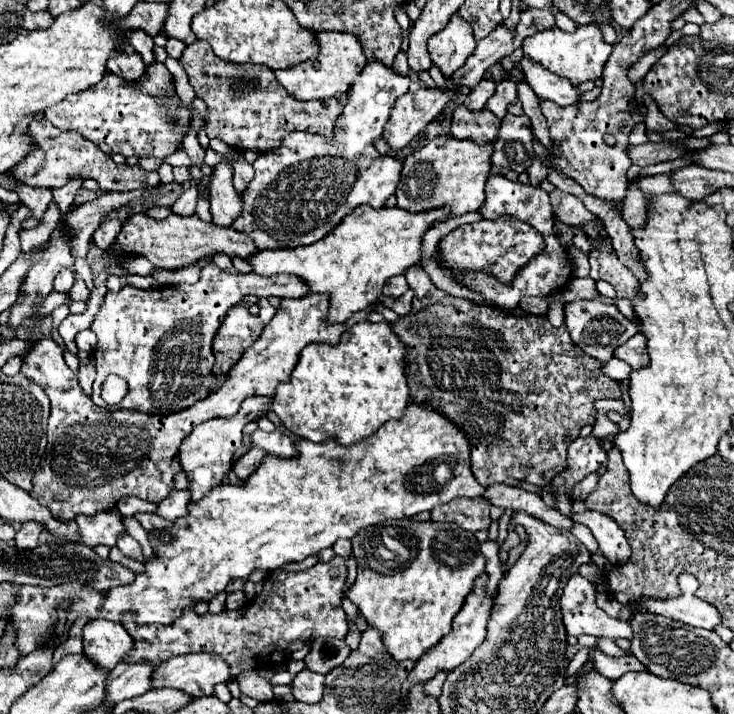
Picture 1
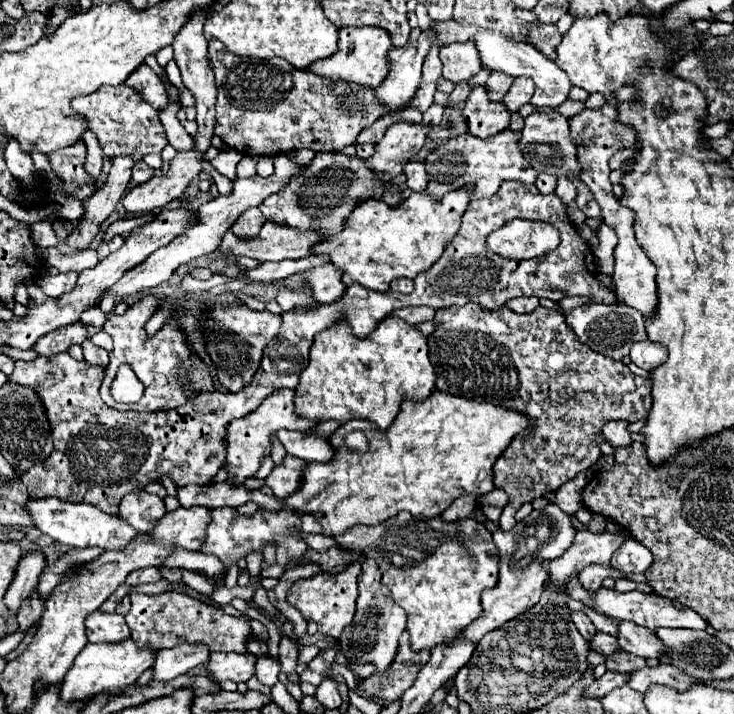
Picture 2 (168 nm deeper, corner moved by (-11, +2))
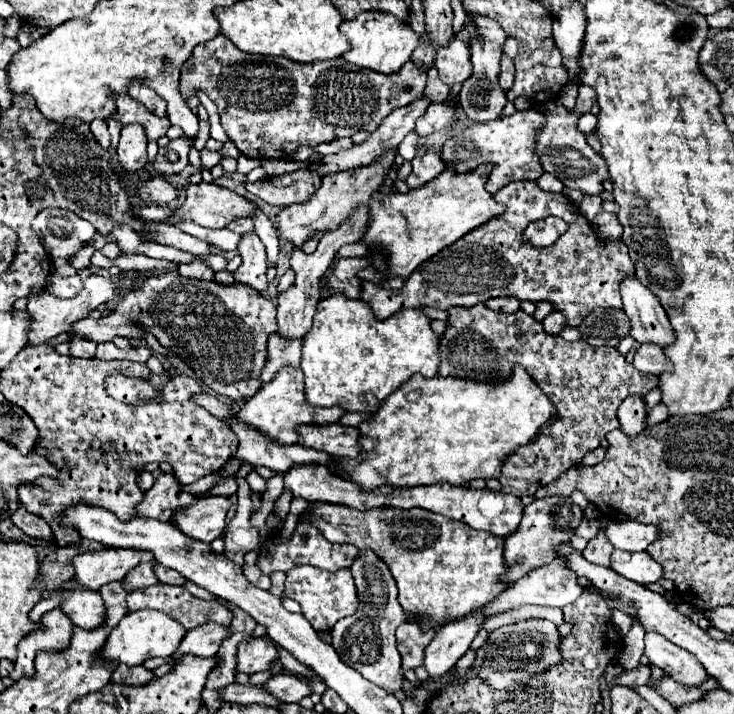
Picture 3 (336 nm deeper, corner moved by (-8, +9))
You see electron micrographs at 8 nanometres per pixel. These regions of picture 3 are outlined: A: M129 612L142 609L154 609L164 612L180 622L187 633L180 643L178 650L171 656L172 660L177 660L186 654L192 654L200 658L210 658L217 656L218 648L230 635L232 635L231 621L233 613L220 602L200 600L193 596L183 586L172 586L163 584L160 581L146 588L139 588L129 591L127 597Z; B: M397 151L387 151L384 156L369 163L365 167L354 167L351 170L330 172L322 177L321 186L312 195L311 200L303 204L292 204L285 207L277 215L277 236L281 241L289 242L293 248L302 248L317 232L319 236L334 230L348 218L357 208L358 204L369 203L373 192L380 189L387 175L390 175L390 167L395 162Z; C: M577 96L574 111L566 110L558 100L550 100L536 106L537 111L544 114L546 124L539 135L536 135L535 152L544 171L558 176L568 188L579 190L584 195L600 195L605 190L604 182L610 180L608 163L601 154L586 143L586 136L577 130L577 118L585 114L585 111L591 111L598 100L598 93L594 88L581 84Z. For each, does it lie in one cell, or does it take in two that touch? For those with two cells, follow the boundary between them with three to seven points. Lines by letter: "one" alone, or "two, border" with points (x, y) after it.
A: two, border (230, 626), (207, 621), (186, 630)
B: one
C: one

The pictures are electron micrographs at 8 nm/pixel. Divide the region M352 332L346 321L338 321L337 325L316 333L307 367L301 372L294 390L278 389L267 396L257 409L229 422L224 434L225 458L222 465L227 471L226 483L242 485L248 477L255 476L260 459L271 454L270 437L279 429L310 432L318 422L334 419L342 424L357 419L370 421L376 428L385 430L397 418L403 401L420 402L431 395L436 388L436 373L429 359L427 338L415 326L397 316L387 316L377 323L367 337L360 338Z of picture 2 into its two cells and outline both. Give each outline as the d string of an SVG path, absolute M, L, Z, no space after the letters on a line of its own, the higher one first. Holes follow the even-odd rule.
M387 316L379 321L367 337L360 338L352 332L346 321L338 321L337 325L316 333L307 367L301 372L299 383L294 388L294 412L310 422L334 419L342 424L357 419L370 421L381 430L388 429L397 418L403 401L423 401L436 388L436 373L429 359L427 338L415 326L397 316Z
M278 389L263 400L257 409L248 413L245 417L233 419L226 427L224 434L224 462L223 467L227 471L226 483L230 485L242 485L248 478L255 476L260 467L260 459L271 454L270 437L279 429L310 432L317 424L296 416L294 412L295 390Z

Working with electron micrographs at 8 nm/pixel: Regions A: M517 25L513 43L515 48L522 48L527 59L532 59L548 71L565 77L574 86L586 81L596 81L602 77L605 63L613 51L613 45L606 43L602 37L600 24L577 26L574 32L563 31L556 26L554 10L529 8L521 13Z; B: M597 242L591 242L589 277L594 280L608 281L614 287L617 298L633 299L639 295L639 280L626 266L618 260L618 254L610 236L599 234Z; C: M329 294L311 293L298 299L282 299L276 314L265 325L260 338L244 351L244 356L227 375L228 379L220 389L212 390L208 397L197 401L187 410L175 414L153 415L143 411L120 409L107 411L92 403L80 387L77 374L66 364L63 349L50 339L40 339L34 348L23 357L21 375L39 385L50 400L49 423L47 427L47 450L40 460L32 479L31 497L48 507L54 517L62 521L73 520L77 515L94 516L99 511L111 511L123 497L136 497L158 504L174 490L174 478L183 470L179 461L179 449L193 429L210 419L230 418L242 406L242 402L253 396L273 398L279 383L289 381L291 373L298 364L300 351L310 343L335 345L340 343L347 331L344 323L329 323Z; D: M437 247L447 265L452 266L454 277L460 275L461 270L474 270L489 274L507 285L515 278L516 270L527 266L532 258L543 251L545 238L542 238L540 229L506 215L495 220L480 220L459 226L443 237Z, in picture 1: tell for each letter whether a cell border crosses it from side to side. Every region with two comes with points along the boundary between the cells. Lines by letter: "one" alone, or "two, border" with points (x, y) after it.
A: two, border (555, 26), (538, 30), (534, 34), (528, 35), (521, 42), (521, 46)
B: one
C: one
D: one

